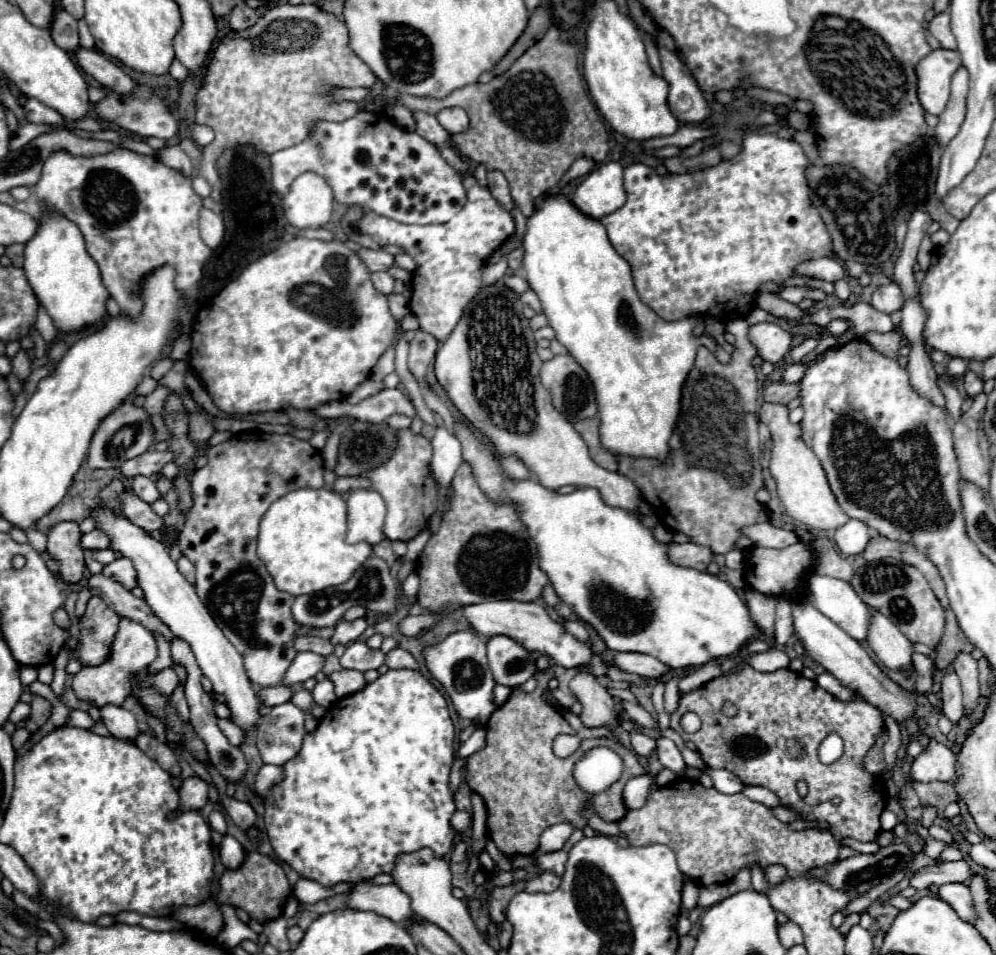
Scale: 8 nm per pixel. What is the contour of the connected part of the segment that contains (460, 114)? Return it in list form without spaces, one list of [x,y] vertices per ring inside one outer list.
[[[461,108],[441,110],[441,114],[437,114],[437,120],[439,120],[441,126],[445,126],[445,130],[449,130],[451,134],[459,134],[459,132],[467,132],[467,130],[469,130],[469,116],[467,116],[465,110],[461,110]]]

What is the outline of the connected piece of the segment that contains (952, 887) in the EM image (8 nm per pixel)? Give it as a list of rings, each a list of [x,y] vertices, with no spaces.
[[[941,884],[939,898],[953,906],[953,910],[967,922],[973,922],[973,900],[965,884]]]

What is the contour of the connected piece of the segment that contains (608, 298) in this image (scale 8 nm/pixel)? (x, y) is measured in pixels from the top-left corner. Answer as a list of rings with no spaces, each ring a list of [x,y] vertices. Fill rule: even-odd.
[[[553,194],[537,206],[537,212],[527,222],[523,250],[525,278],[539,296],[543,314],[555,330],[555,338],[567,348],[569,356],[575,358],[593,382],[597,416],[601,422],[601,446],[615,456],[653,458],[663,462],[669,456],[669,440],[681,412],[683,384],[693,368],[695,352],[703,344],[701,338],[693,338],[691,334],[699,316],[689,316],[669,324],[645,306],[635,290],[629,262],[611,246],[603,224],[581,214],[569,198],[561,194]]]

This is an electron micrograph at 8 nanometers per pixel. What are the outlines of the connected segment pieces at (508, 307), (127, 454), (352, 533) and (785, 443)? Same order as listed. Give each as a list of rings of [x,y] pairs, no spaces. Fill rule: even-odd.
[[[497,282],[491,288],[483,288],[477,298],[473,298],[453,334],[437,350],[435,376],[455,408],[465,416],[465,420],[469,420],[469,424],[493,444],[497,456],[519,458],[537,478],[537,482],[549,490],[559,490],[561,486],[595,488],[599,490],[605,504],[639,516],[637,506],[641,502],[641,492],[637,486],[633,486],[633,482],[619,472],[609,472],[595,464],[573,424],[553,408],[549,392],[539,382],[541,360],[535,354],[535,346],[533,330],[529,328],[529,320],[523,316],[523,304],[519,296]]]
[[[121,404],[115,412],[105,416],[99,428],[95,430],[87,450],[87,464],[91,468],[119,468],[125,460],[131,460],[147,452],[151,444],[153,444],[153,434],[151,434],[151,422],[147,412],[133,404]]]
[[[351,490],[347,508],[347,542],[377,544],[385,538],[385,502],[375,490]]]
[[[763,404],[759,410],[759,420],[771,430],[773,456],[769,470],[777,482],[777,496],[787,516],[791,516],[799,524],[805,524],[809,530],[835,530],[847,524],[851,518],[839,506],[827,482],[827,474],[821,466],[821,460],[803,442],[801,426],[789,420],[789,408],[781,404]]]

